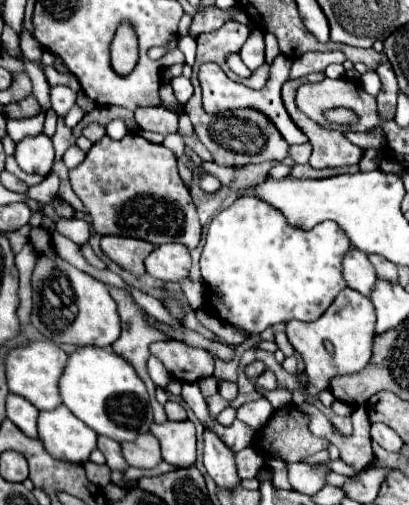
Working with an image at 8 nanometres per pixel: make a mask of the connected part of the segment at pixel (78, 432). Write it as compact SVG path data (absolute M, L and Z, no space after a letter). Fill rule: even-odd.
M65 405L53 411L41 411L37 417L37 431L43 447L63 461L85 463L97 447L97 433L79 421Z

